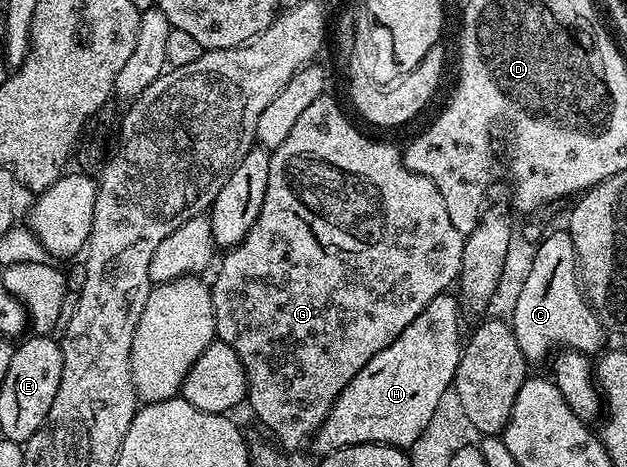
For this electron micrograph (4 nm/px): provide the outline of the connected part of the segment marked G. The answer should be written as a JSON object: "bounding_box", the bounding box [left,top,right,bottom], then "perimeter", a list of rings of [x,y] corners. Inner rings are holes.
{"bounding_box":[210,96,465,451],"perimeter":[[[330,96],[313,100],[297,124],[293,124],[289,136],[285,136],[285,144],[281,144],[271,154],[269,164],[269,184],[265,188],[265,200],[261,204],[261,212],[249,228],[245,240],[230,247],[219,266],[219,275],[215,282],[210,283],[211,299],[213,300],[213,316],[215,317],[215,332],[218,341],[229,344],[233,352],[241,360],[247,377],[246,401],[251,402],[251,410],[259,417],[263,426],[268,426],[275,433],[274,441],[284,451],[299,450],[312,441],[319,425],[329,416],[335,401],[341,396],[345,384],[381,352],[421,312],[438,294],[450,291],[456,285],[461,268],[461,252],[465,235],[453,228],[453,220],[449,220],[449,211],[445,208],[445,200],[441,200],[441,192],[437,192],[437,184],[417,172],[413,172],[403,162],[400,147],[390,146],[387,142],[378,142],[375,138],[366,138],[349,119],[343,115],[343,110]]]}

